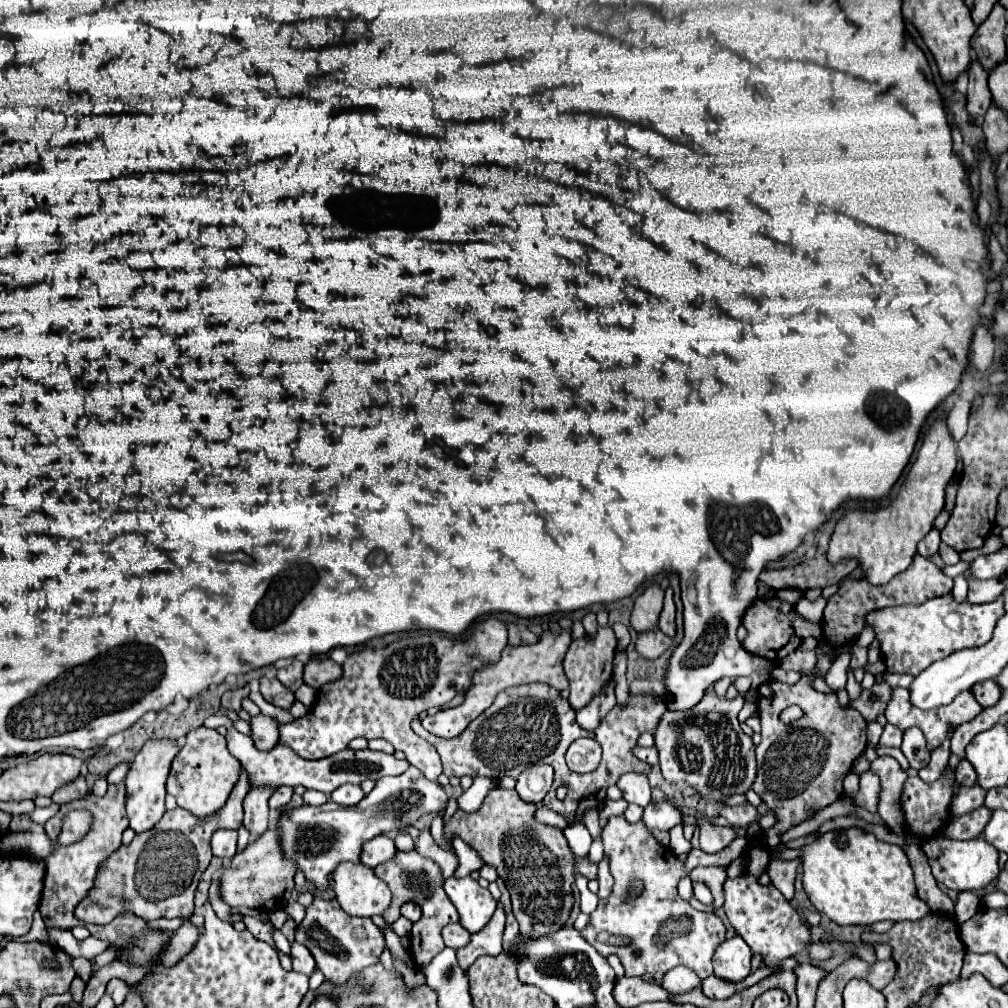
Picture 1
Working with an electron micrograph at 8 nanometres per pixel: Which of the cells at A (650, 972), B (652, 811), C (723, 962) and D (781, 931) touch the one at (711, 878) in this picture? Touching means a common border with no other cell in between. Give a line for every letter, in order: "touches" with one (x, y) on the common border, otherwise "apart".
A: touches (705, 866)
B: apart
C: apart
D: touches (723, 892)

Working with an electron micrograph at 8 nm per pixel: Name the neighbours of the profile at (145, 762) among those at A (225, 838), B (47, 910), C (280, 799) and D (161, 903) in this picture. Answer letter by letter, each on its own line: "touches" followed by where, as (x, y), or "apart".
A: apart
B: touches (124, 805)
C: apart
D: touches (154, 825)

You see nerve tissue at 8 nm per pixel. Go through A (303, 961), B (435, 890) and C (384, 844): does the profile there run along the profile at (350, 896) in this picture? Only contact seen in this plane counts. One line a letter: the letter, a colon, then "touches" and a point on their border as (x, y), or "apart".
A: apart
B: touches (386, 884)
C: touches (367, 865)

